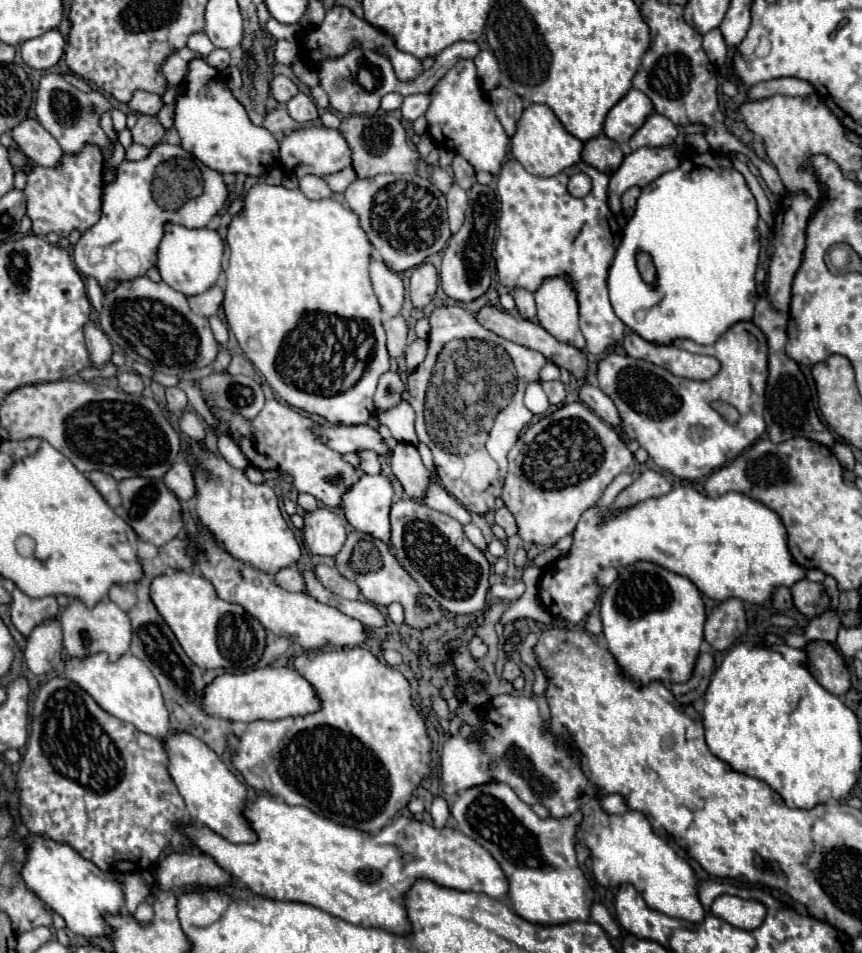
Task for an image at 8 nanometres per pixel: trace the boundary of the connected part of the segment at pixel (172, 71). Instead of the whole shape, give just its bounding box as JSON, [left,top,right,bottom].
[163,49,201,85]

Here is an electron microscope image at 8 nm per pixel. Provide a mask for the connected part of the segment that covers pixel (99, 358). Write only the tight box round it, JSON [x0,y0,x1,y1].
[85,321,111,367]

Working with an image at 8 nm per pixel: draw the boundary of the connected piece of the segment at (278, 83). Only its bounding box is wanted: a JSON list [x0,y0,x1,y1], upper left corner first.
[271,75,299,103]

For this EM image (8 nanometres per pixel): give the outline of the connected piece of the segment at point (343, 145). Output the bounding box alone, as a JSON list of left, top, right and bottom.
[279,127,351,179]

